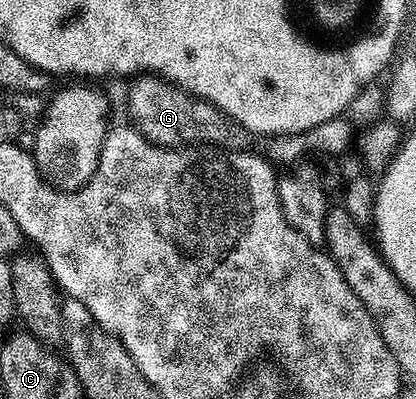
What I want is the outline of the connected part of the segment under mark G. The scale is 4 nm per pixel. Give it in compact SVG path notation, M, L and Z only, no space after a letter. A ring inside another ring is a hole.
M149 74L139 75L129 81L130 89L126 92L126 108L130 111L129 123L138 129L145 140L151 140L153 144L159 144L162 148L181 148L183 146L209 146L211 148L225 148L227 150L242 150L247 147L248 133L240 122L228 118L216 106L212 106L206 100L193 96L191 92L170 84L160 76Z

